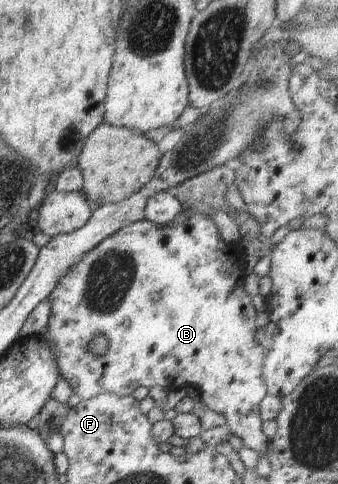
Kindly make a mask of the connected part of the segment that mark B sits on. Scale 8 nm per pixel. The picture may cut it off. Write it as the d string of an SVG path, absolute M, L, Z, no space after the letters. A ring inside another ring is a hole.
M180 213L169 225L155 225L146 219L136 221L103 240L61 278L60 284L47 298L51 302L51 317L44 330L43 338L56 353L56 364L61 377L69 382L72 392L82 400L91 399L103 392L114 393L118 396L131 395L136 388L141 388L141 386L148 389L161 386L169 392L177 392L184 387L193 387L201 393L201 402L206 408L223 414L227 419L226 426L231 434L237 434L247 448L251 448L258 454L263 453L268 448L268 439L262 432L263 423L259 417L259 406L268 394L263 373L266 350L265 343L258 344L255 341L259 326L257 321L262 318L256 313L252 298L244 290L244 278L245 257L243 251L240 250L240 246L227 244L221 240L214 220L208 215L193 213L190 217L186 217ZM99 334L103 334L108 339L109 349L105 355L97 357L88 350L88 345Z

